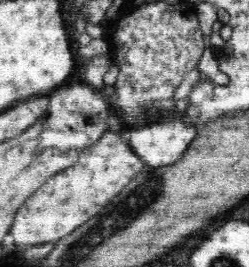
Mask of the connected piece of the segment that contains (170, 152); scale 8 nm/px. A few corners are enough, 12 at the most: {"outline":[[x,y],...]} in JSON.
{"outline":[[181,120],[127,126],[149,168],[176,163],[197,134]]}

